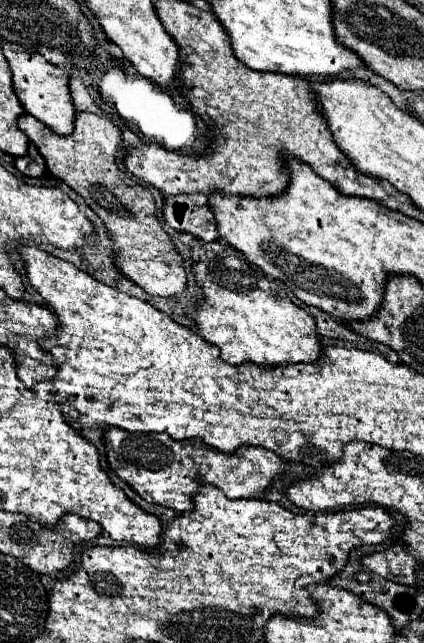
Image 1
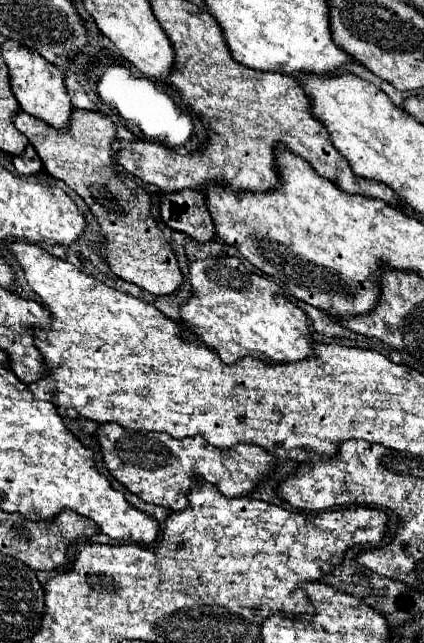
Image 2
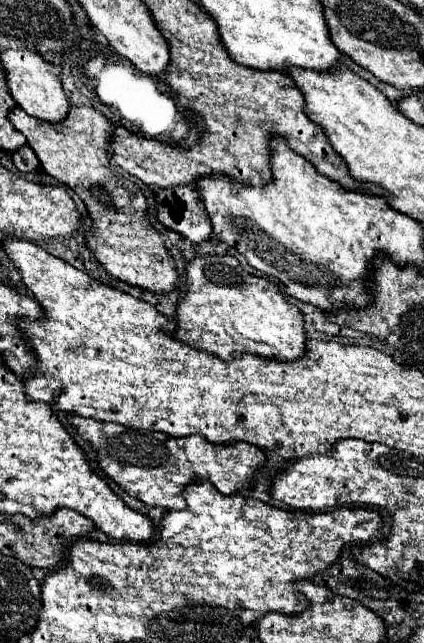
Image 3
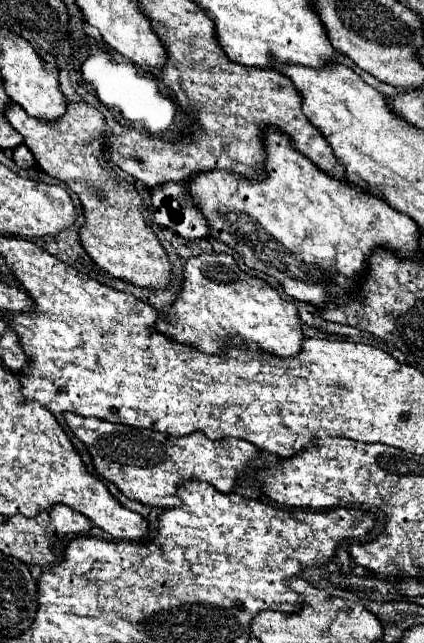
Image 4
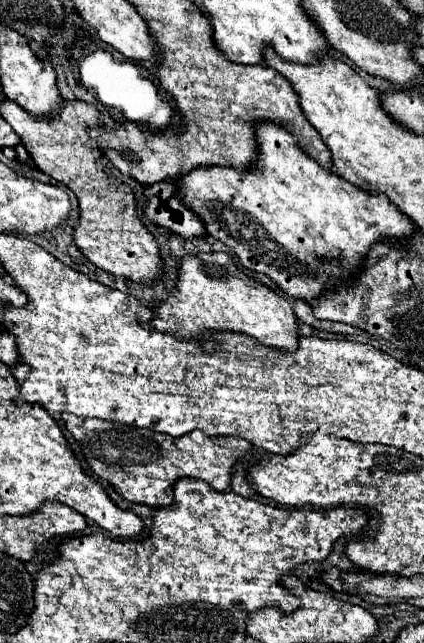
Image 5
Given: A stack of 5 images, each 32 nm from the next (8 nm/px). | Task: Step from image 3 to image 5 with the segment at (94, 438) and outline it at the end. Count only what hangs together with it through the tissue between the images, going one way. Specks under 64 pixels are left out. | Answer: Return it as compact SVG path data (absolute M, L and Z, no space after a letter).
M68 412L62 414L62 420L72 438L80 444L86 462L98 478L112 484L124 500L152 508L168 506L174 502L172 484L182 476L204 480L208 486L212 486L212 490L228 492L232 466L252 448L250 442L242 438L206 436L200 430L172 438L168 434L152 432L146 428L130 428L120 422L82 418Z

